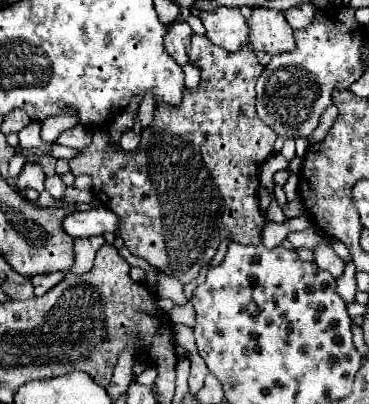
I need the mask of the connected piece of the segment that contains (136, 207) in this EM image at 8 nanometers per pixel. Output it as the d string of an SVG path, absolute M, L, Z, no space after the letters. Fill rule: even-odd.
M194 34L192 36L192 48L188 50L188 56L190 56L190 62L198 64L200 70L202 70L202 78L200 78L200 86L196 92L190 92L190 90L184 90L184 98L182 98L182 104L180 108L172 108L172 106L166 106L164 102L156 102L156 118L152 122L152 126L148 130L142 132L142 142L140 142L140 150L134 154L134 152L122 152L116 144L110 142L108 134L106 132L94 132L94 138L92 138L92 144L88 148L84 148L80 152L78 158L70 160L70 172L74 176L78 174L90 174L92 176L92 194L106 206L110 208L118 218L120 218L120 238L124 240L126 248L134 254L134 256L140 256L144 260L148 260L152 266L156 266L160 272L168 274L168 276L174 276L178 278L182 284L188 284L192 282L200 268L206 266L214 254L216 254L216 248L222 240L230 240L230 242L240 242L240 244L262 244L262 230L264 230L264 224L266 224L266 218L262 216L262 210L258 206L258 200L256 200L256 190L260 186L260 164L270 156L272 152L272 146L276 142L276 134L256 116L256 108L254 108L254 100L256 100L256 92L254 92L254 86L256 86L256 80L262 72L262 66L258 64L256 60L256 54L252 52L252 48L242 48L238 52L228 52L224 48L218 48L214 42L210 42L206 36L198 36Z

